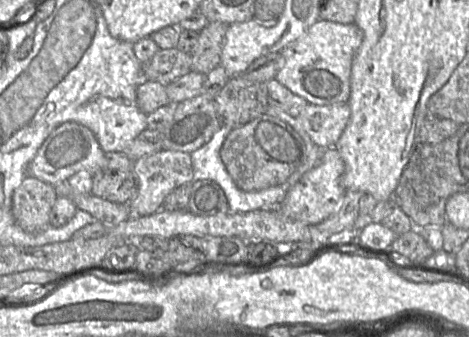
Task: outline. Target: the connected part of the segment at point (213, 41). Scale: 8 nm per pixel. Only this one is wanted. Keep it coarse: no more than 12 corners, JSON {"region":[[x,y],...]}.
{"region":[[209,22],[191,52],[192,71],[220,65],[229,25]]}

